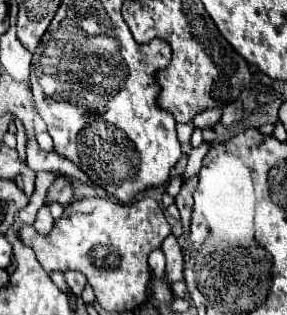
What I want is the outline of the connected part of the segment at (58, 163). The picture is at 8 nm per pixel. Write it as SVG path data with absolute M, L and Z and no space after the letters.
M27 139L25 149L27 149L27 165L29 165L29 169L33 169L33 171L59 171L59 173L65 173L69 177L77 178L81 182L97 188L95 183L89 179L89 176L85 175L77 165L73 165L71 161L63 159L61 155L57 155L53 151L51 153L41 151L35 139Z

